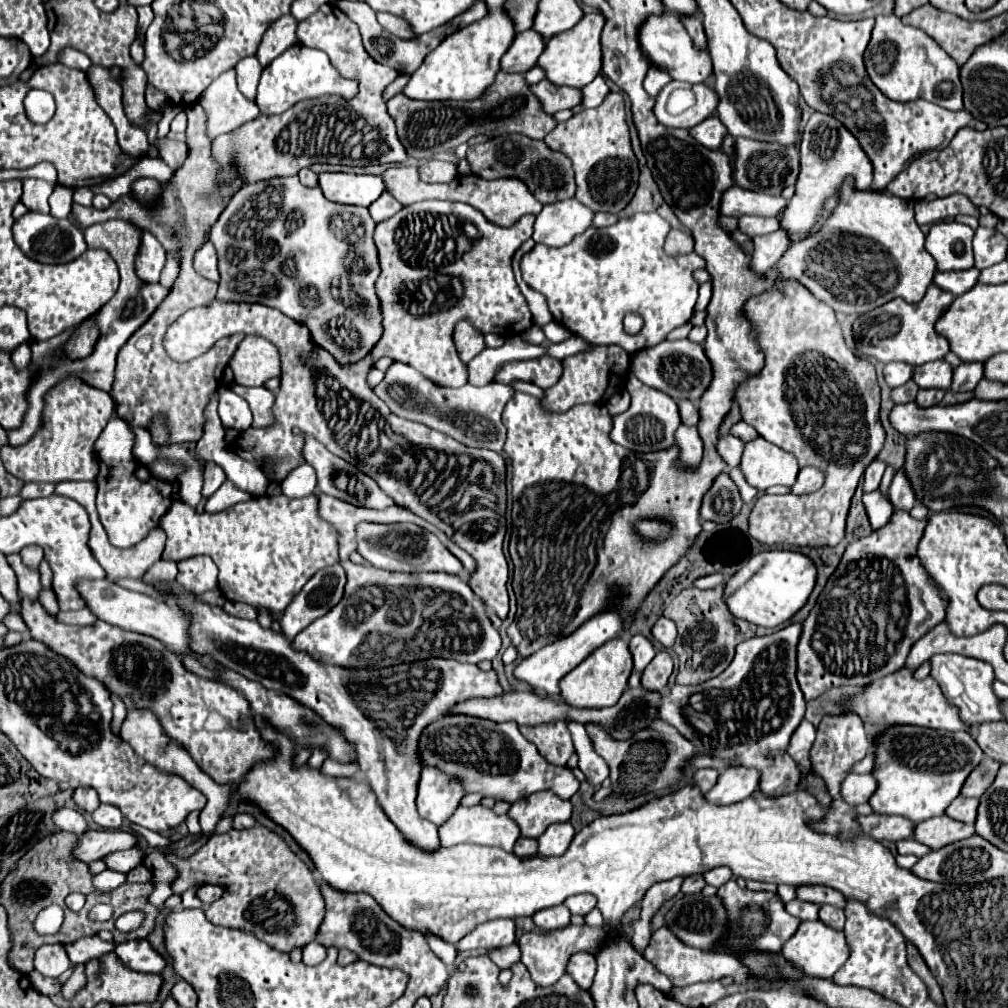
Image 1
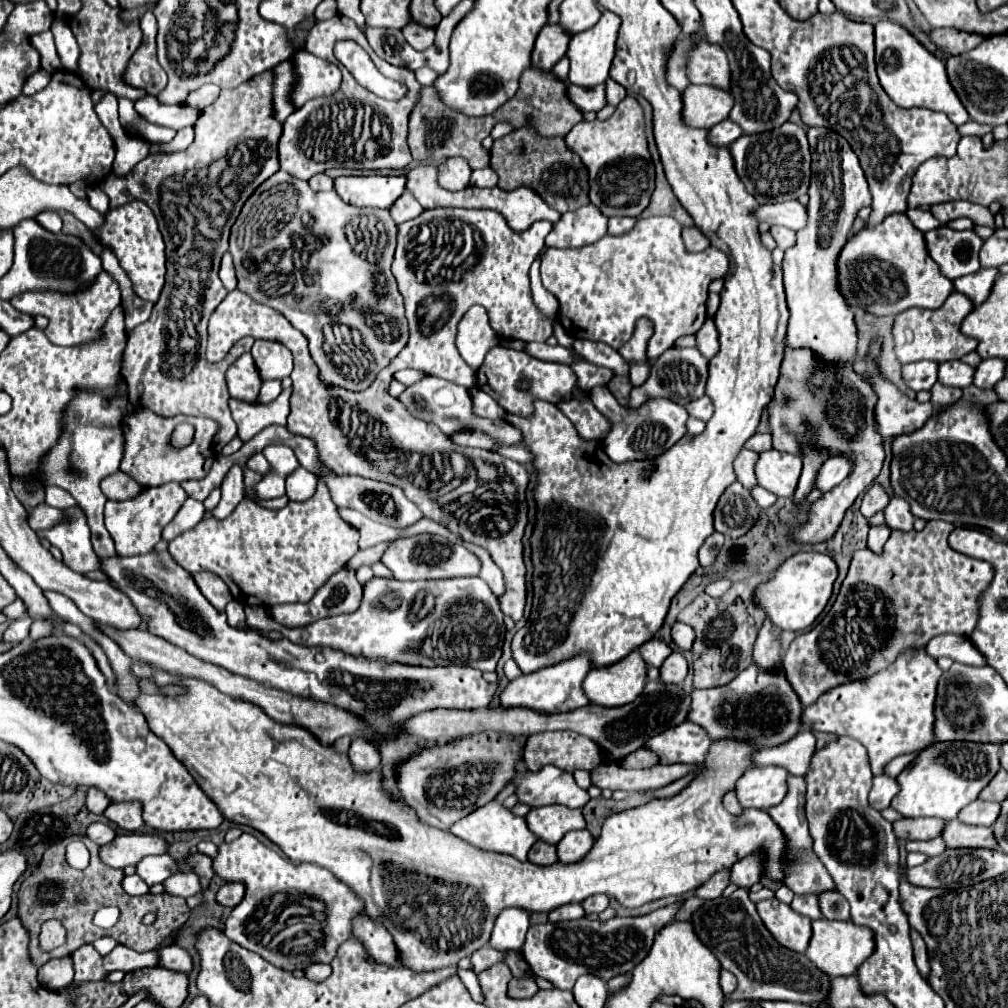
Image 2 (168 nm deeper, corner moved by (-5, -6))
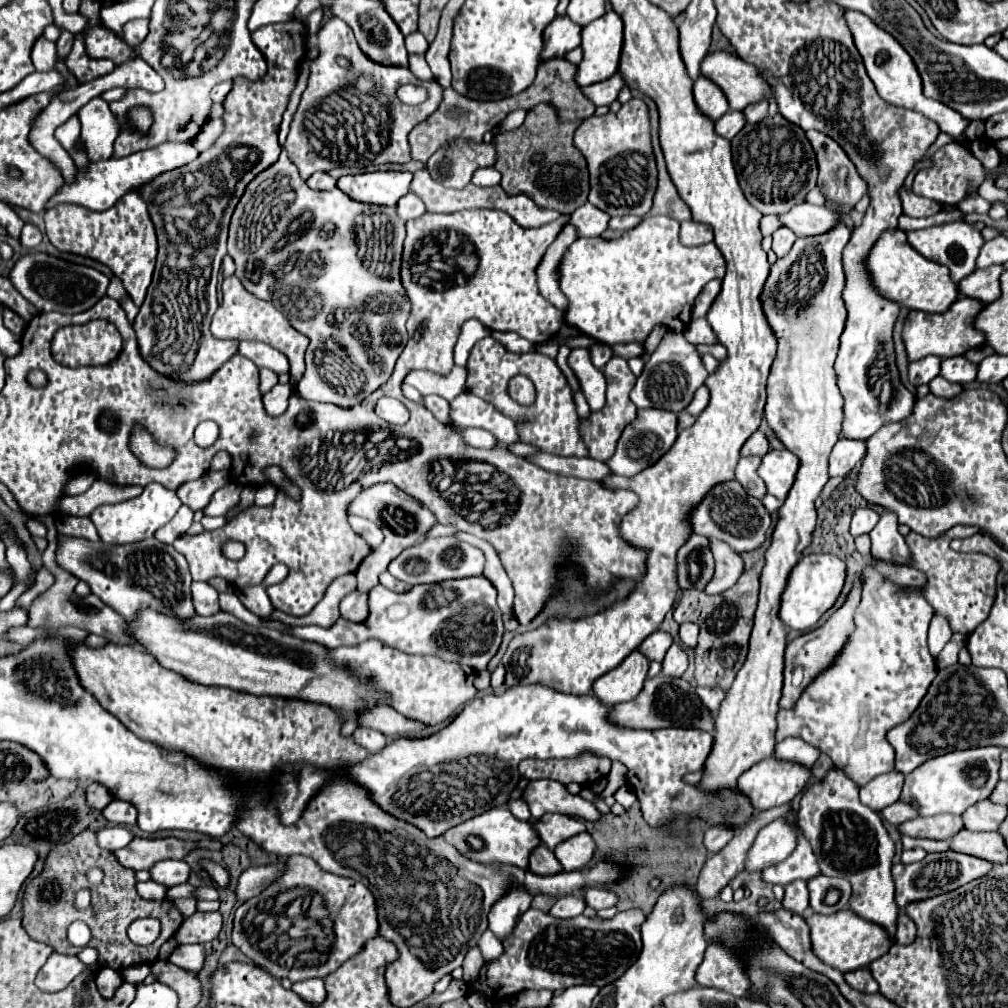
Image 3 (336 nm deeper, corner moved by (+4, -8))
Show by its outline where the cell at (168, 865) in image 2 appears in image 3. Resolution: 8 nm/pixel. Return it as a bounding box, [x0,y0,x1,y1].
[150,861,192,887]

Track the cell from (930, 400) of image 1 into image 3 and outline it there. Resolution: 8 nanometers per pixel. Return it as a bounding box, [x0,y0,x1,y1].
[930,375,962,399]

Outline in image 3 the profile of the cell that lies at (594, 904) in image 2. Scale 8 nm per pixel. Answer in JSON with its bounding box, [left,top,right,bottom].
[584,887,618,909]

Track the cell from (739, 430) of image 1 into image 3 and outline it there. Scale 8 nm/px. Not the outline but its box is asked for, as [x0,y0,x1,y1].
[740,431,768,457]

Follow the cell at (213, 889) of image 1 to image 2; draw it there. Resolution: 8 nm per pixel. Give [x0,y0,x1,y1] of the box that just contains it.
[217,883,245,907]

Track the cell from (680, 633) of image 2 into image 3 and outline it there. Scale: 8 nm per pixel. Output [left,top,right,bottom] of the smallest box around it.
[680,623,698,647]

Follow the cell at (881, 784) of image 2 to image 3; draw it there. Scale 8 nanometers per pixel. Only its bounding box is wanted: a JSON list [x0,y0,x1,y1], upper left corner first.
[860,771,904,811]

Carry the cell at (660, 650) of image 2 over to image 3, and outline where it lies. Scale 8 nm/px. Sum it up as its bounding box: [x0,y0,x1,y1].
[638,629,674,661]

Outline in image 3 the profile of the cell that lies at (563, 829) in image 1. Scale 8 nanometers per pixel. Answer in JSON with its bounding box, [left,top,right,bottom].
[554,833,596,871]

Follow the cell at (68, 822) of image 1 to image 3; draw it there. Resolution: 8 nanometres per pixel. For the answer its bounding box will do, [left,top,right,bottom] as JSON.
[98,827,134,851]

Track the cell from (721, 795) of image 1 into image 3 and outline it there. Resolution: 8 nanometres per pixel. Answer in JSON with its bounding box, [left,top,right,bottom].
[738,757,810,811]

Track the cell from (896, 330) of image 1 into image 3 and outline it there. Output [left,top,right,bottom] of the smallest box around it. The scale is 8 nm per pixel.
[902,297,984,361]

